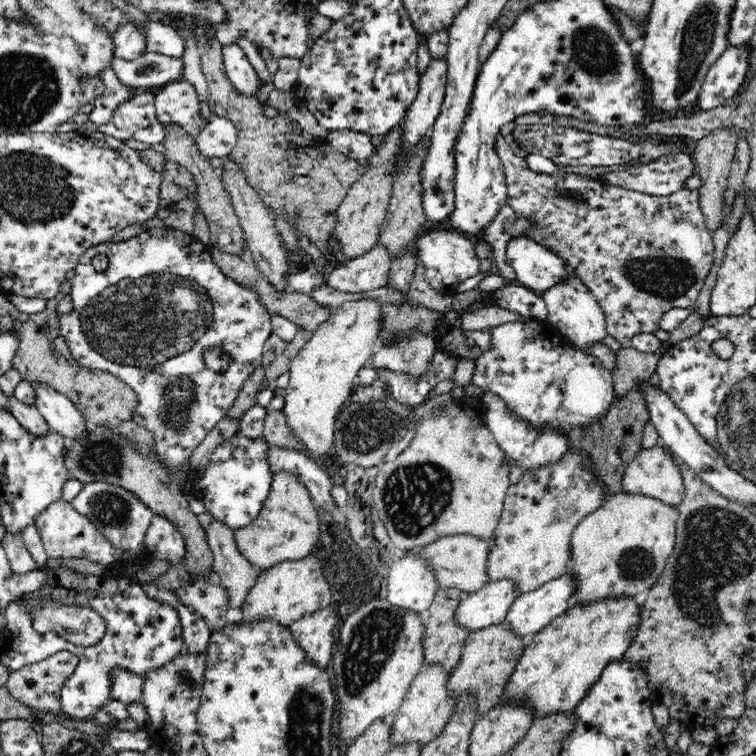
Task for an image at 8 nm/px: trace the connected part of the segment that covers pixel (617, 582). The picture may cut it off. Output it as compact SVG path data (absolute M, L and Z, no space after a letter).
M621 492L608 499L595 512L586 516L576 526L572 537L572 560L569 564L574 575L576 592L573 594L573 603L587 603L618 594L634 596L638 592L649 590L661 572L666 567L668 558L675 548L675 536L680 516L679 507L668 505L667 502L656 500L654 497L643 496L637 493L632 495Z

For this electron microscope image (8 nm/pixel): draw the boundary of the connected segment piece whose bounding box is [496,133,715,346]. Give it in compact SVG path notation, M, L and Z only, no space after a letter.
M500 133L497 136L496 153L504 165L507 204L517 216L527 215L534 221L529 238L558 251L566 264L578 273L606 316L607 334L613 335L623 346L628 345L632 336L660 329L660 318L671 308L689 308L694 304L715 260L713 234L707 227L700 205L702 196L697 189L649 195L573 173L536 174L529 169L525 158L514 155L511 144Z

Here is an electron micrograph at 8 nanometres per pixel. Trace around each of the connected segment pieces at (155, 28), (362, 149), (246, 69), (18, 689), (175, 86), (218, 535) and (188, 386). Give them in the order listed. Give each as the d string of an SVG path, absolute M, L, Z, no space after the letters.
M148 19L147 52L154 52L171 58L181 58L185 41L169 23Z
M336 130L329 132L325 140L336 151L362 162L368 160L374 152L371 136L358 130Z
M236 43L224 46L224 66L236 92L242 95L256 96L262 84L256 70L250 65L246 54Z
M60 651L34 664L28 664L20 670L12 671L6 681L6 688L10 694L22 702L24 706L32 708L32 719L35 725L42 720L50 720L52 716L61 714L60 692L65 680L75 671L78 657L72 652Z
M185 79L164 85L162 92L155 95L155 111L160 123L177 124L193 138L208 124L200 115L200 100L194 86Z
M213 519L205 532L213 555L213 572L220 576L220 586L228 593L228 607L241 608L259 574L238 551L236 534L228 527Z
M186 373L176 377L169 385L163 389L165 403L161 406L159 414L161 424L173 430L180 430L188 426L190 418L190 406L196 400L198 393L195 392L194 380Z

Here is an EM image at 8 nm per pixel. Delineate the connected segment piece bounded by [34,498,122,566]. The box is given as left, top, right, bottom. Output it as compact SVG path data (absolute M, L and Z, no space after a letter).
M58 500L50 504L46 511L34 518L34 525L40 533L40 537L48 558L54 560L65 558L86 558L94 564L108 566L122 560L120 551L117 551L112 543L101 534L95 524L86 516L78 513L72 506L70 500Z

